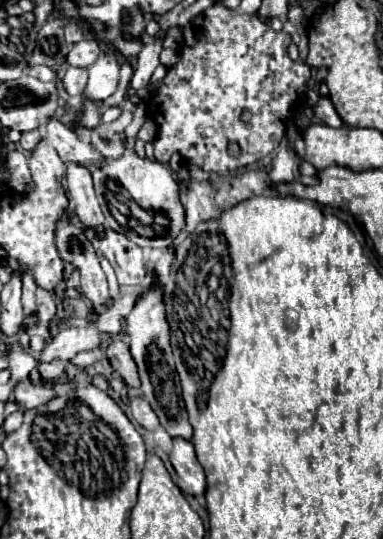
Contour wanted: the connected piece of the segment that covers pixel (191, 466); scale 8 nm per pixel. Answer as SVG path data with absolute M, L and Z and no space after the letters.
M176 440L174 450L170 454L170 462L178 476L178 486L185 495L204 496L206 492L206 476L200 466L194 448L186 440Z

